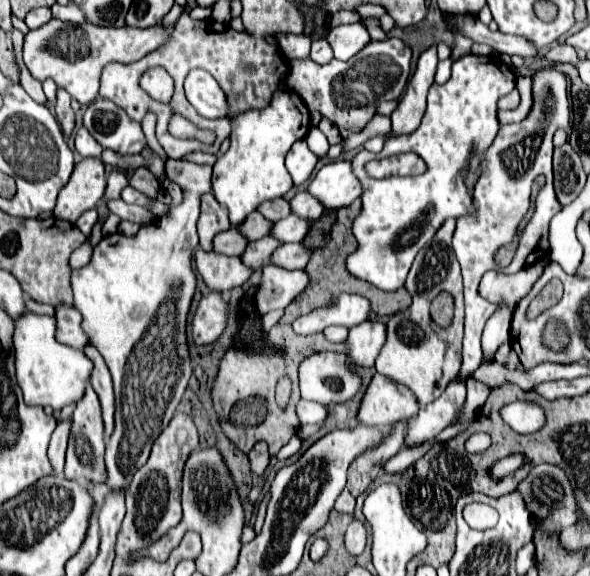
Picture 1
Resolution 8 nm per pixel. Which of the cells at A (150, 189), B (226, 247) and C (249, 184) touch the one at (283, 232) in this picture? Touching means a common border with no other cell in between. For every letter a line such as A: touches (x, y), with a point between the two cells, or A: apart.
A: apart
B: apart
C: apart

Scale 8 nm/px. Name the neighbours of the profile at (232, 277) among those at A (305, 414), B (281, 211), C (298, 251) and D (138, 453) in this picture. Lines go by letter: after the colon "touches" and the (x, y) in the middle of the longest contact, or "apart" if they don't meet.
A: apart
B: apart
C: apart
D: touches (193, 263)

